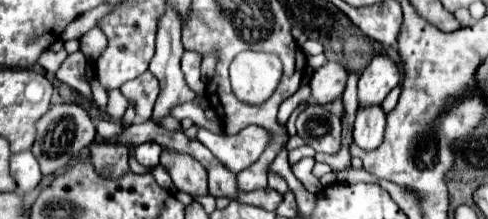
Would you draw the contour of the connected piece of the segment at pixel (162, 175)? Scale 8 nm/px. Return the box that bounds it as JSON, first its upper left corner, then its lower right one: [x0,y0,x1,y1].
[150,165,174,191]

